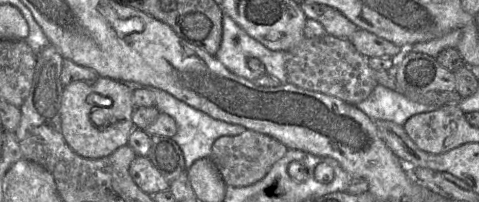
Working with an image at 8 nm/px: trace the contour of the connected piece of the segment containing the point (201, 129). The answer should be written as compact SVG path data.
M124 82L133 91L146 88L153 92L156 104L155 106L161 113L170 115L177 124L177 133L172 137L181 148L187 170L199 159L209 158L212 152L214 142L223 136L237 136L244 133L247 129L241 125L230 124L216 120L206 113L199 111L185 102L175 98L173 95L154 87L145 87L136 82Z

